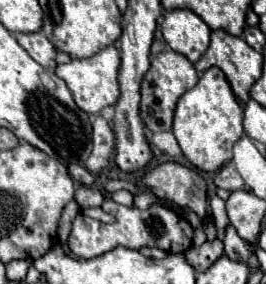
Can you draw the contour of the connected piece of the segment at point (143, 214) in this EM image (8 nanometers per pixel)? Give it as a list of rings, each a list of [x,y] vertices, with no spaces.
[[[105,200],[101,208],[115,218],[113,224],[103,224],[99,220],[85,216],[85,214],[77,214],[77,218],[73,220],[73,228],[71,228],[67,244],[69,244],[69,250],[79,258],[95,258],[103,252],[117,248],[117,246],[127,246],[133,250],[159,246],[161,250],[165,250],[169,254],[183,254],[191,248],[193,228],[183,216],[175,214],[171,208],[165,208],[161,204],[153,204],[147,210],[141,210],[141,208],[121,206],[113,200]]]

